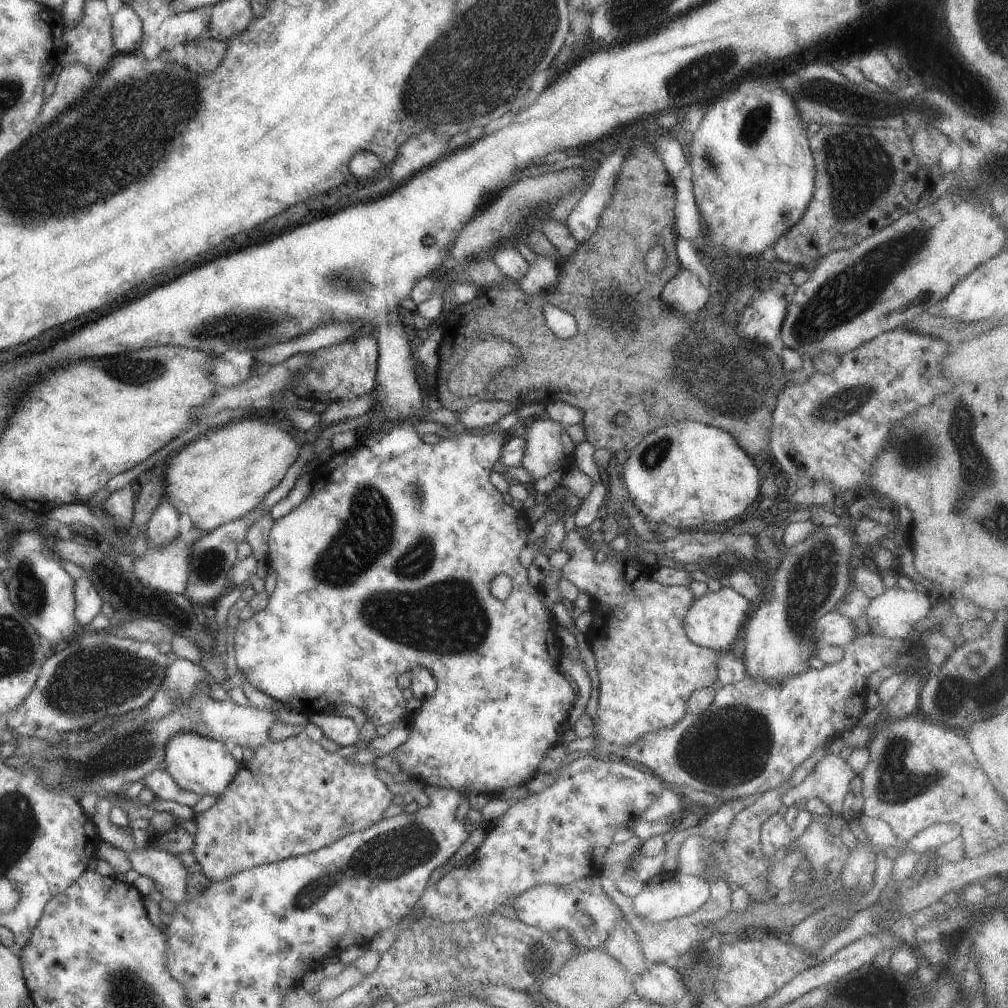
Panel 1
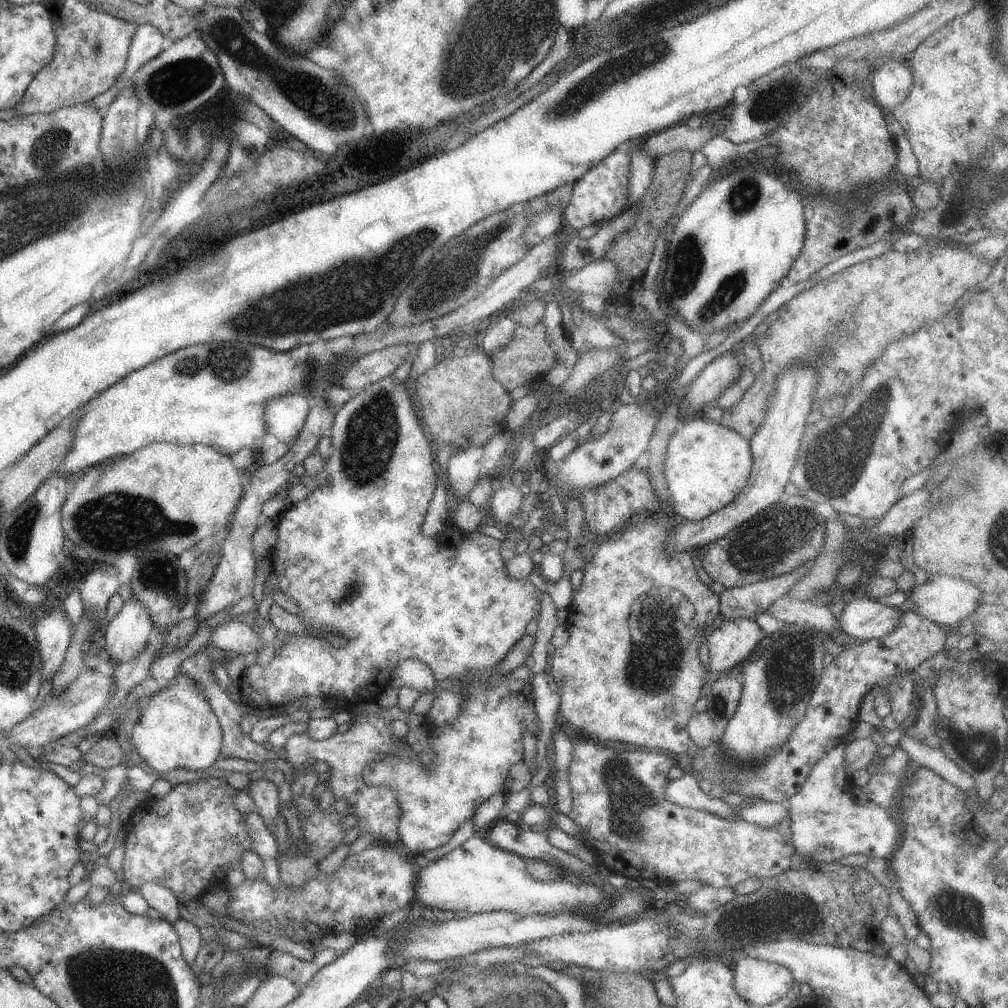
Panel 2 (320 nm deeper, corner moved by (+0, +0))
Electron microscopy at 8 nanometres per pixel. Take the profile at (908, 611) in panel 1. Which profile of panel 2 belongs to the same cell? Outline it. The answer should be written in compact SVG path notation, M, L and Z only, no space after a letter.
M929 575L921 585L915 585L908 594L913 608L911 611L920 617L937 623L940 627L956 628L958 622L969 616L980 604L979 596L983 594L973 583L960 578L943 575Z

